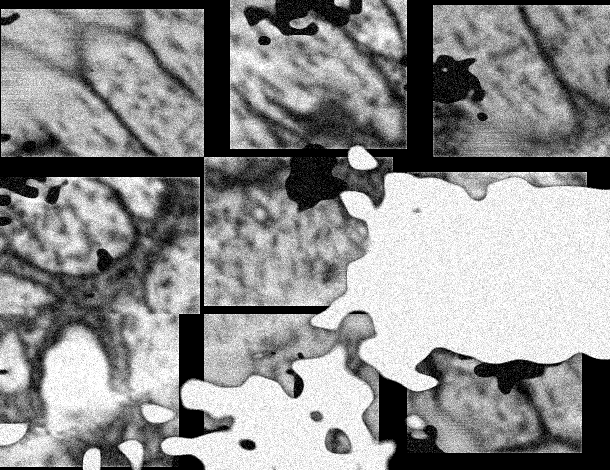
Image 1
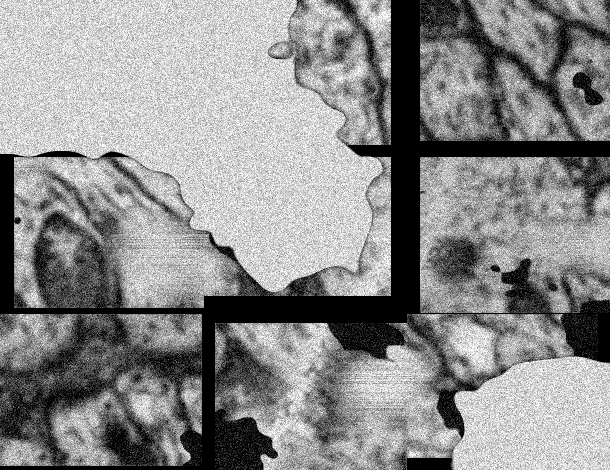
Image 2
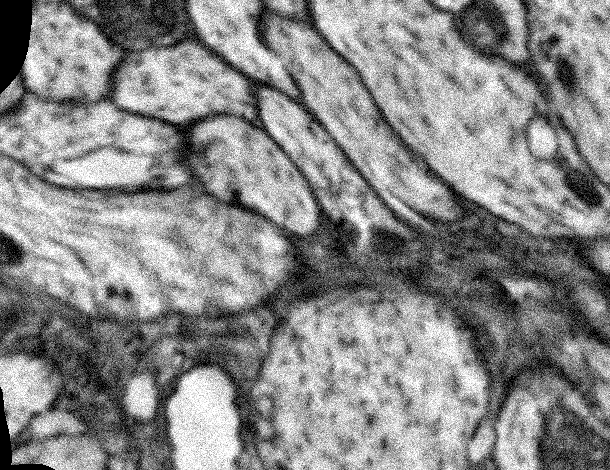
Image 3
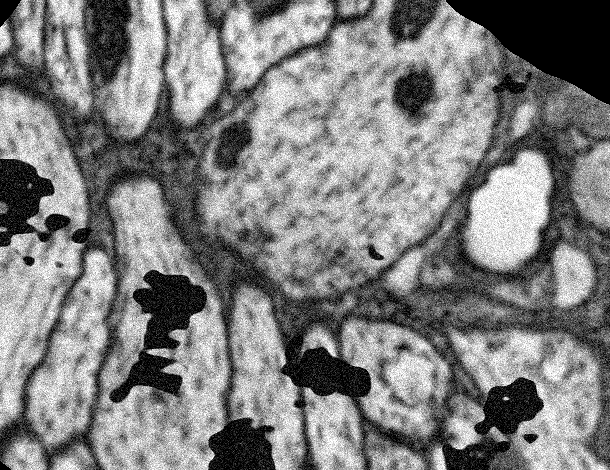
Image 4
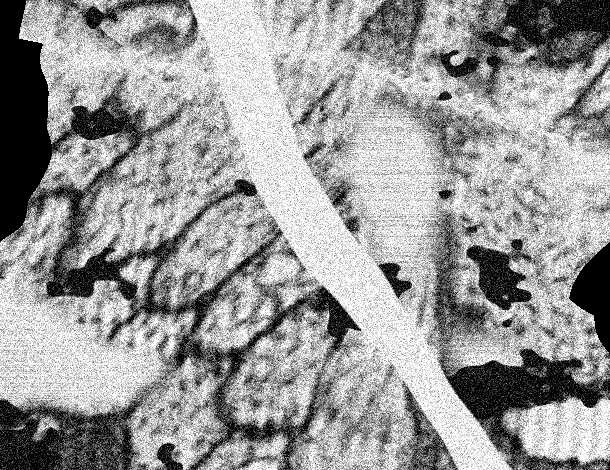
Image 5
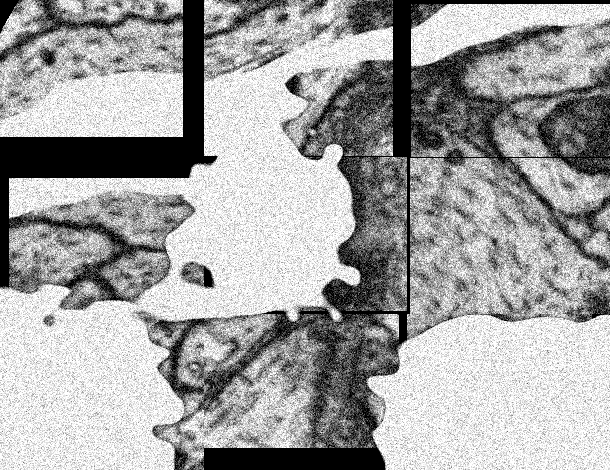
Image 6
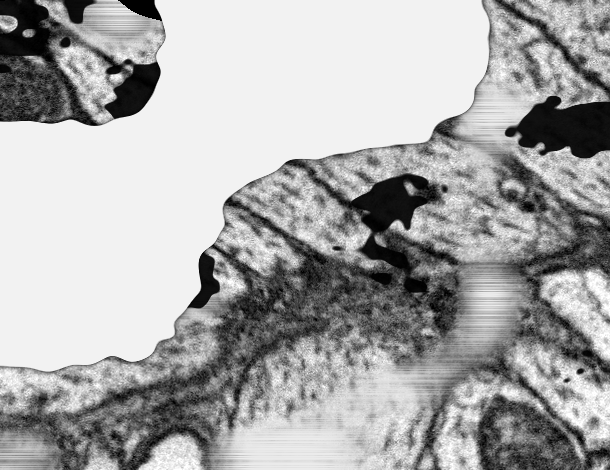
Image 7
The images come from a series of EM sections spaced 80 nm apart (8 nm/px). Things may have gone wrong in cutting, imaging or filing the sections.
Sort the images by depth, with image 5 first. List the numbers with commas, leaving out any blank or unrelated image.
5, 3, 7, 6, 2, 4, 1

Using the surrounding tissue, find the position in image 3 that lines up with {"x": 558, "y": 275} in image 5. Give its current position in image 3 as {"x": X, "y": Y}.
{"x": 351, "y": 462}

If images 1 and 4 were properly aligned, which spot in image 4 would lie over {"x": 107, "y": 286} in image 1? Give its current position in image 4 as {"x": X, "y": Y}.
{"x": 401, "y": 315}

